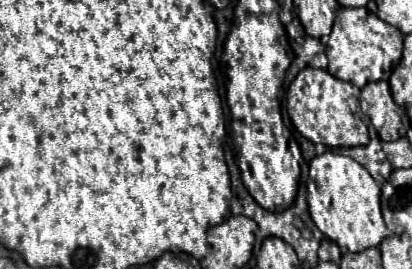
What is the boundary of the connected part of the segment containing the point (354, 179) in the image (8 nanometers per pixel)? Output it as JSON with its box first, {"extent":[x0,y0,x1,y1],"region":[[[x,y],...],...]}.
{"extent":[307,151,391,251],"region":[[[325,151],[311,159],[309,171],[309,191],[307,205],[313,223],[319,231],[335,241],[341,249],[347,251],[365,251],[377,247],[385,237],[391,237],[391,231],[385,227],[381,217],[381,185],[369,175],[369,171],[359,165],[355,159]]]}

